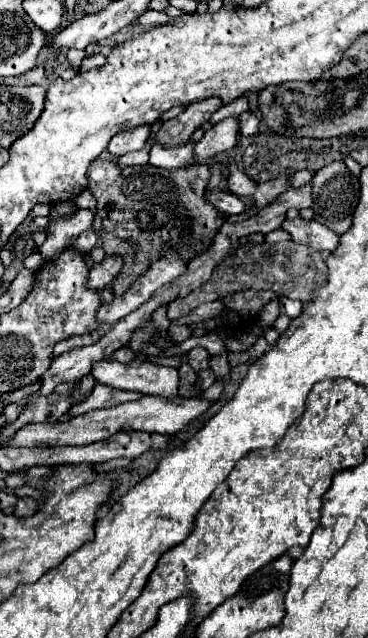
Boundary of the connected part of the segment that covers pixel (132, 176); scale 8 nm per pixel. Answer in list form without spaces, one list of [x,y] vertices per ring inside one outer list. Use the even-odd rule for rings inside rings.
[[[96,159],[88,167],[88,189],[96,197],[98,217],[102,219],[102,247],[106,255],[120,255],[124,259],[124,267],[112,283],[114,295],[124,295],[132,287],[132,279],[144,275],[152,261],[160,259],[162,245],[180,251],[186,263],[210,249],[214,235],[226,219],[204,199],[208,181],[210,169],[206,163],[180,169],[158,169],[152,165],[120,169],[114,161]],[[140,211],[148,211],[154,219],[144,229],[138,225]]]

